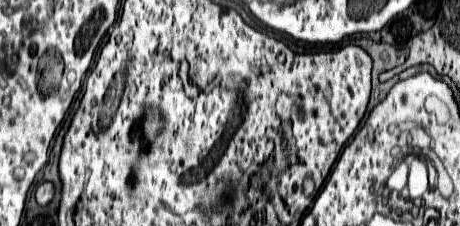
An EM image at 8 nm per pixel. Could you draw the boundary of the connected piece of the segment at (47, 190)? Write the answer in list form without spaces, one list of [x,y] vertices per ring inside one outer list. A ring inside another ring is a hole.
[[[43,182],[39,184],[39,188],[35,190],[35,200],[39,206],[45,206],[49,204],[49,200],[53,198],[53,184],[51,182]]]

